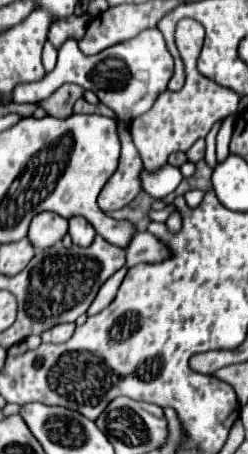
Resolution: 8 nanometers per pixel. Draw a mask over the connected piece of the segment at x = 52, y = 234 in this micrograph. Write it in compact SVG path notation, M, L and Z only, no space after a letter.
M42 212L32 218L28 238L30 238L32 246L48 248L48 246L54 246L56 242L60 242L66 232L68 232L68 220L60 218L58 214Z

